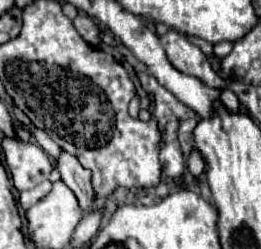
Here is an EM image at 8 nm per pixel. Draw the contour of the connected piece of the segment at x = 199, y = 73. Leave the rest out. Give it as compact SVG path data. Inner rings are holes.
M170 30L166 36L160 38L160 42L162 42L164 50L166 50L168 60L172 62L172 66L176 70L180 70L182 74L188 74L188 76L198 78L200 82L204 82L210 88L222 90L222 94L220 94L222 96L222 102L228 106L230 112L238 112L240 102L238 102L236 94L228 88L228 84L224 82L224 78L220 78L212 70L208 58L204 56L204 52L196 44L188 42L176 30Z

